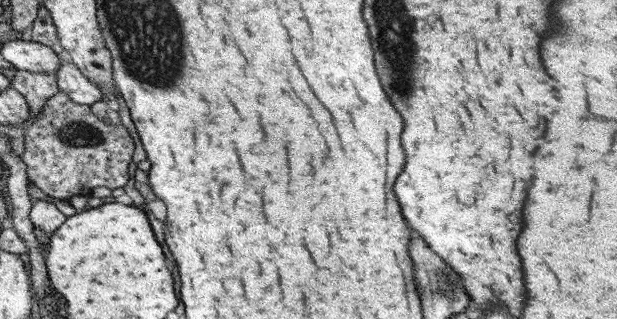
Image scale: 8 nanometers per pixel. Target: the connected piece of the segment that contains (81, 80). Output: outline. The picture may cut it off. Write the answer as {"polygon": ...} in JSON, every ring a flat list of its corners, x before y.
{"polygon":[[61,55,61,63,59,63,57,75,58,89,63,93,67,93,69,99,73,99,75,103,81,105,92,106,101,99,105,99,101,89,91,83,79,69,75,63,71,63,67,55]]}

